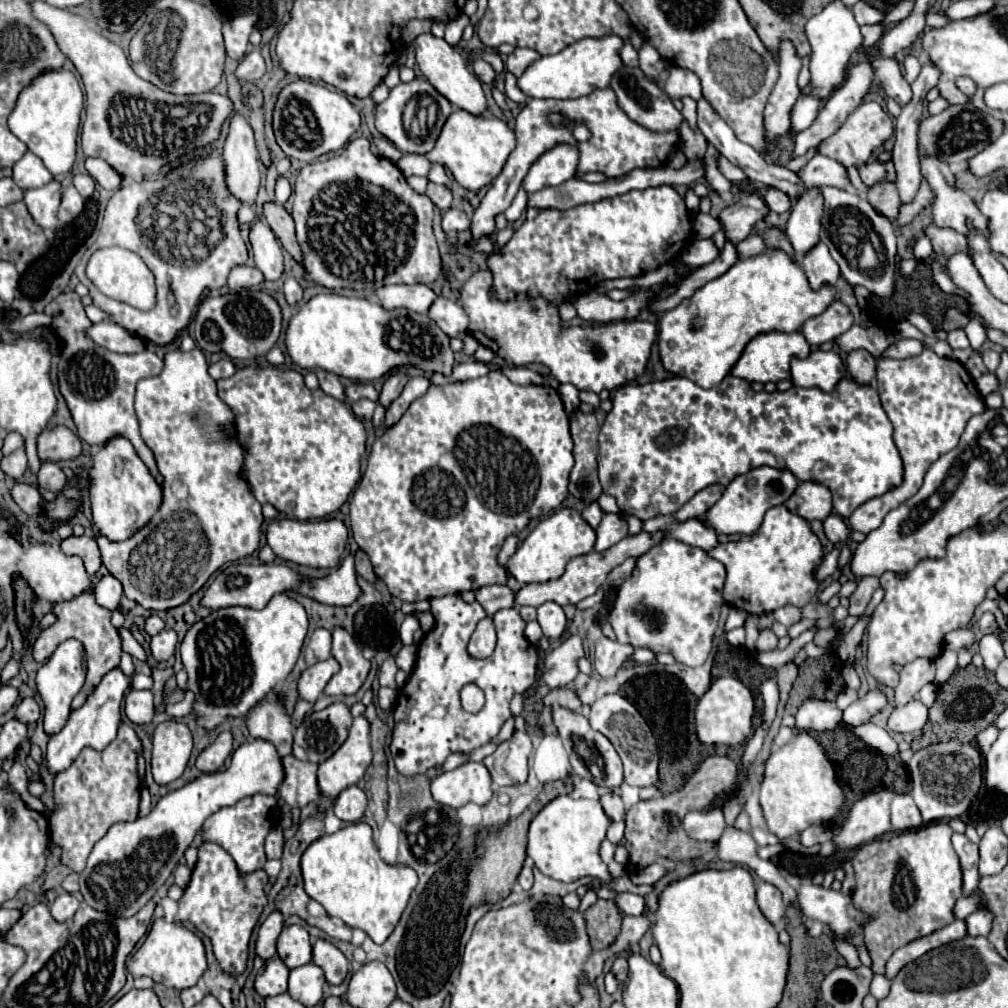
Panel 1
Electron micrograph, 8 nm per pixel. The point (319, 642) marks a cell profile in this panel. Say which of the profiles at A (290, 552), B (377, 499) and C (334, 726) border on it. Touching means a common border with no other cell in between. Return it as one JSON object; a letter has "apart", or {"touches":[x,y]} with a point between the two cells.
{"A":"apart","B":"apart","C":"apart"}

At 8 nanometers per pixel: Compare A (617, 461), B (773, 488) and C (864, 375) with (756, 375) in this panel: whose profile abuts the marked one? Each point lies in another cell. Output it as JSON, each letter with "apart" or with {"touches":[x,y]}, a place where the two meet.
{"A":{"touches":[740,377]},"B":"apart","C":"apart"}

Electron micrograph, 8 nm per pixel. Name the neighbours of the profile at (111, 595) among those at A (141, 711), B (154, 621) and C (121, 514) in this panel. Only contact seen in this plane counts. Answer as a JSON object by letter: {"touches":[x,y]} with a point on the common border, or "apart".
{"A":"apart","B":"apart","C":"apart"}

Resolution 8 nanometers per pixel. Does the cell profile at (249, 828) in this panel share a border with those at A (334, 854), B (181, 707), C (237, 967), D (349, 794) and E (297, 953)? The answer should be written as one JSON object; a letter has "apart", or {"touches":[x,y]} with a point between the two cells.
{"A":"apart","B":"apart","C":{"touches":[232,858]},"D":"apart","E":"apart"}

